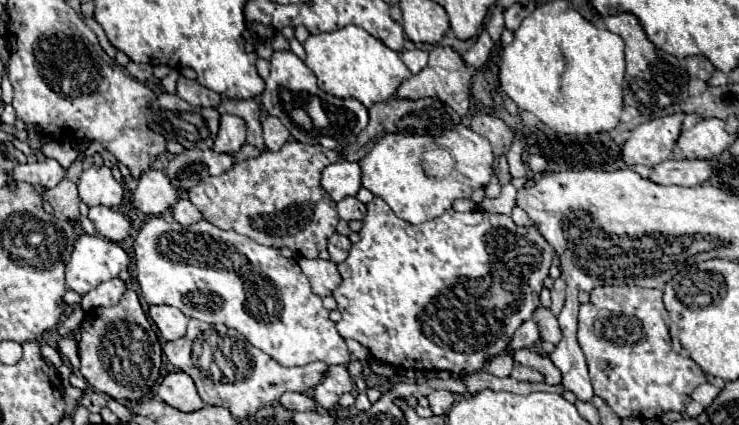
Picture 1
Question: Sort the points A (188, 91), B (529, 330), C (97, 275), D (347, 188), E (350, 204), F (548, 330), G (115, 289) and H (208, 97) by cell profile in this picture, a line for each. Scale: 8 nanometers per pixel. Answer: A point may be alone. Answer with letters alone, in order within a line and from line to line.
A H
B
C
D
E
F
G

